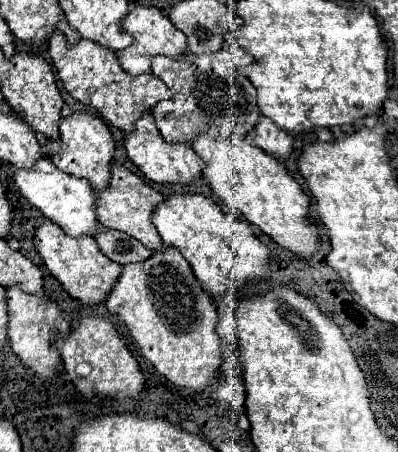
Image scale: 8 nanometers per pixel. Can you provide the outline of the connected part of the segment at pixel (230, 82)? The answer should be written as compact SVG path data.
M227 42L221 52L213 52L209 56L193 56L189 52L189 58L185 54L181 60L171 60L171 56L155 56L151 60L151 72L173 92L169 100L161 100L153 108L155 124L165 142L191 144L191 140L205 132L211 122L225 116L245 134L251 132L261 116L261 110L257 106L257 92L253 84L239 72L241 58L245 56L247 52L241 46Z

